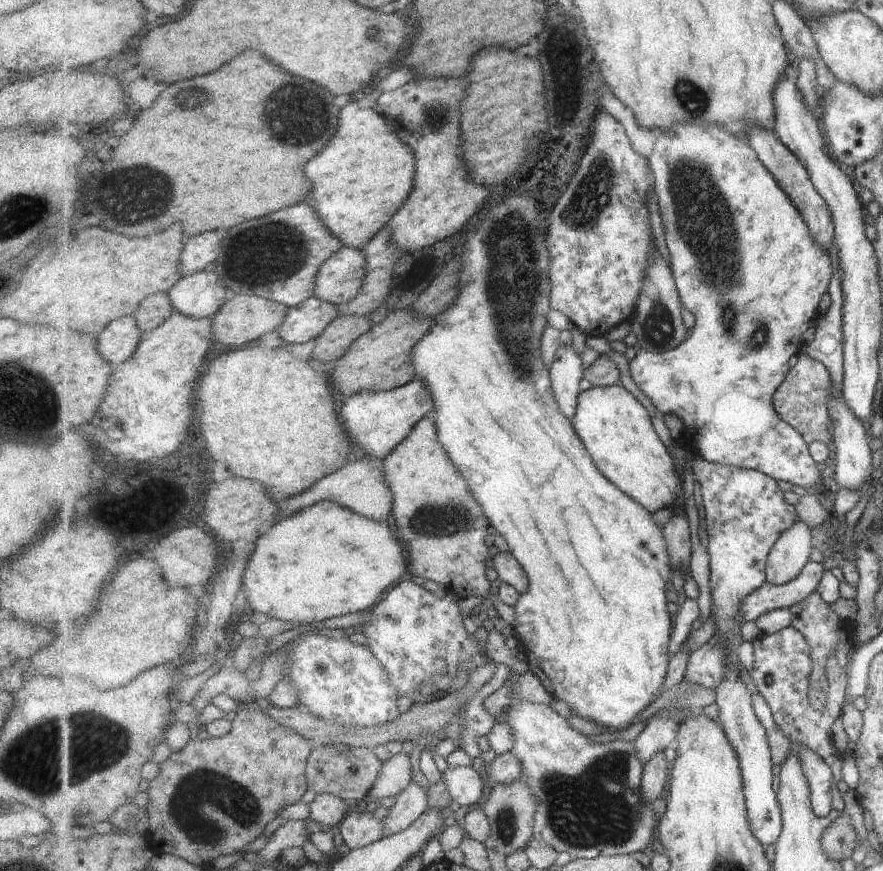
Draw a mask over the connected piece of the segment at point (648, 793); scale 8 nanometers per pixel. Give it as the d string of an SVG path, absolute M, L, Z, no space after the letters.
M657 754L649 764L645 764L642 777L642 799L644 804L653 807L653 802L659 801L661 794L665 792L669 767L671 763L665 758L665 754Z

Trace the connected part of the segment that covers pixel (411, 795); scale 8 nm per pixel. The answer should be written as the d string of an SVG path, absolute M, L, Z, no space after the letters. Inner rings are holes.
M411 780L411 784L396 798L396 804L385 819L387 836L406 830L430 810L428 804L430 788L422 787L418 783L420 782Z

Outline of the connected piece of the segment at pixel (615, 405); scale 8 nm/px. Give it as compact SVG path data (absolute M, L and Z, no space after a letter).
M622 384L592 386L580 392L577 400L577 414L572 422L599 470L653 513L673 506L682 496L683 482L671 454L653 428L647 408Z

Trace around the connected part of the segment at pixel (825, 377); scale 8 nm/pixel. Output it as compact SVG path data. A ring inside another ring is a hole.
M805 352L797 355L796 358L797 363L793 366L785 383L775 394L775 411L779 412L779 416L787 424L797 428L806 438L809 445L816 441L829 444L829 442L834 441L831 430L832 419L829 415L829 396L831 396L833 378L823 362L805 356Z

